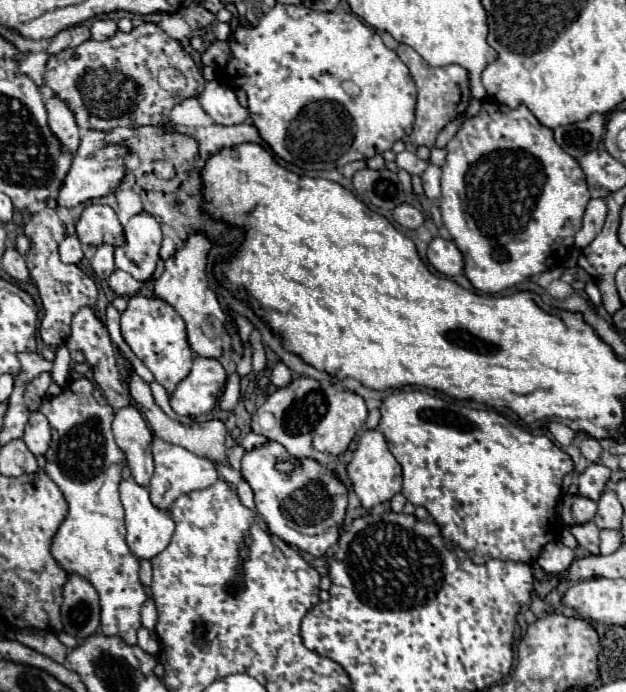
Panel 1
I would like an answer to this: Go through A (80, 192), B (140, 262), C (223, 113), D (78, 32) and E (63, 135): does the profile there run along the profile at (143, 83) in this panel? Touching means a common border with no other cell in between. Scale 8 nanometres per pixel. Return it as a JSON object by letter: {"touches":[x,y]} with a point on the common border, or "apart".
{"A":{"touches":[94,129]},"B":"apart","C":{"touches":[202,91]},"D":{"touches":[80,43]},"E":{"touches":[71,111]}}

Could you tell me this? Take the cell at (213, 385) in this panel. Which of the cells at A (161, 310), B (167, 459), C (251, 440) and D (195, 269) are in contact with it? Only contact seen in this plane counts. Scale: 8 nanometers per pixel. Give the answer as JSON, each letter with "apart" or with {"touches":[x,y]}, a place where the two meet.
{"A":{"touches":[184,377]},"B":"apart","C":"apart","D":{"touches":[205,356]}}

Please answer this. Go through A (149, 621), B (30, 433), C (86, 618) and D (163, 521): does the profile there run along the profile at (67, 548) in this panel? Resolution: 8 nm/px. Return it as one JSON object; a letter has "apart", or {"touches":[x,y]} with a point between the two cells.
{"A":{"touches":[140,609]},"B":{"touches":[49,427]},"C":{"touches":[97,594]},"D":{"touches":[124,522]}}

